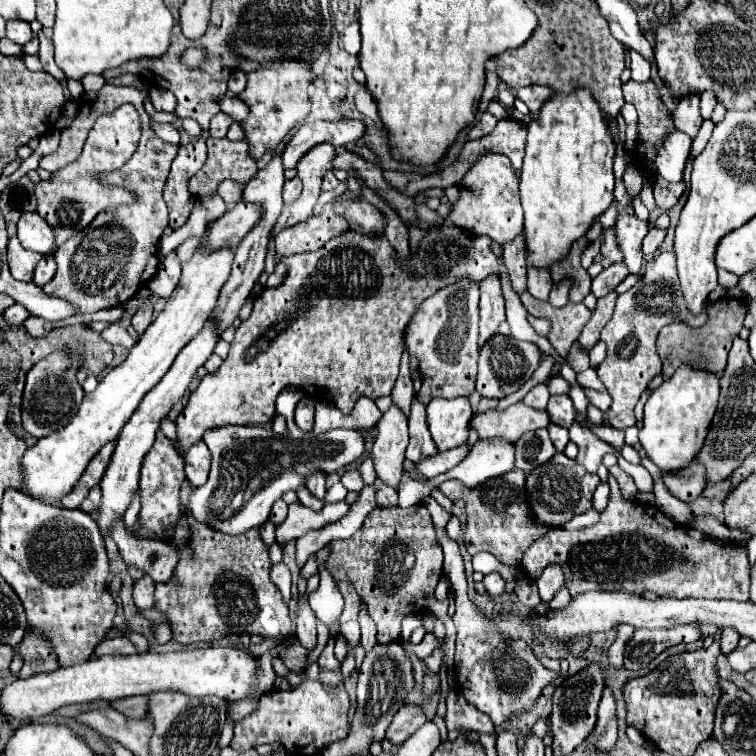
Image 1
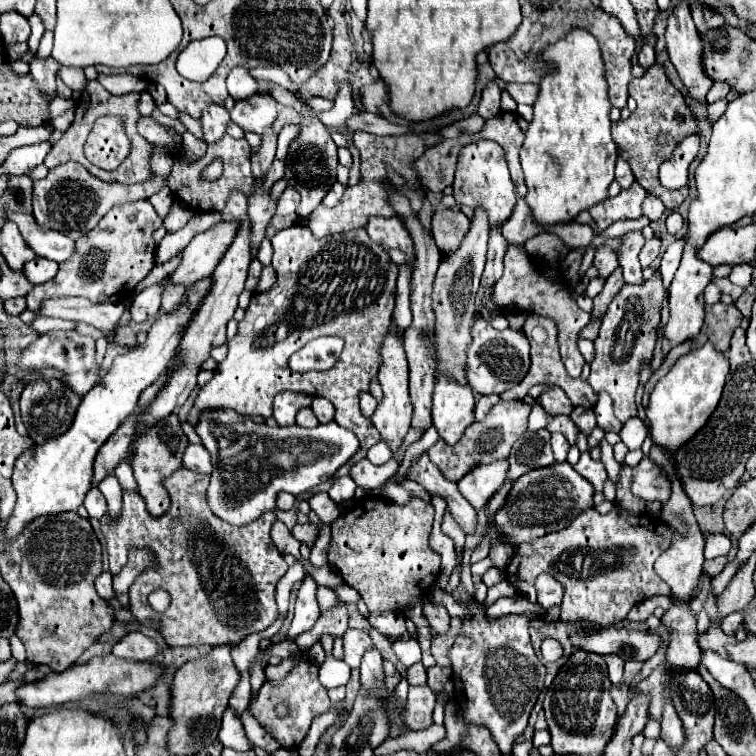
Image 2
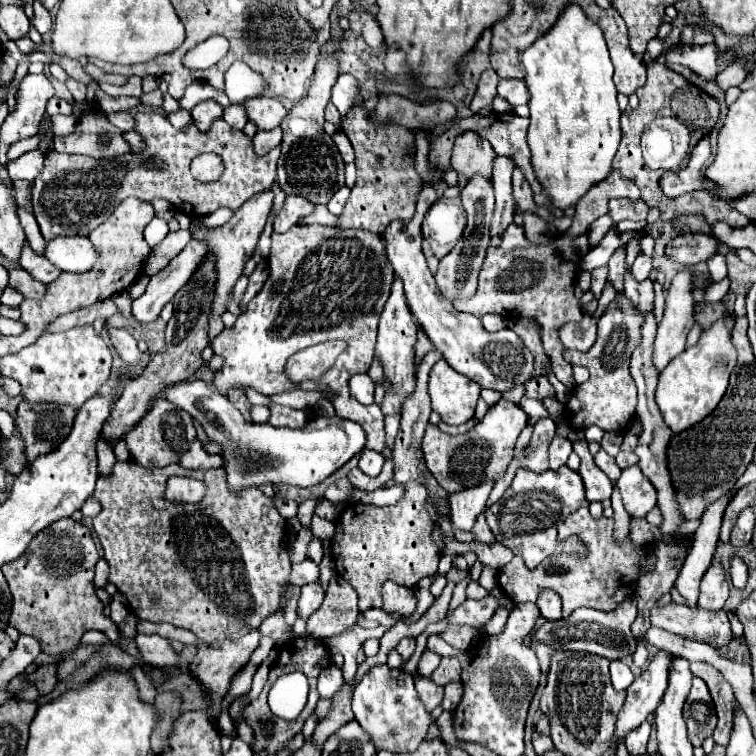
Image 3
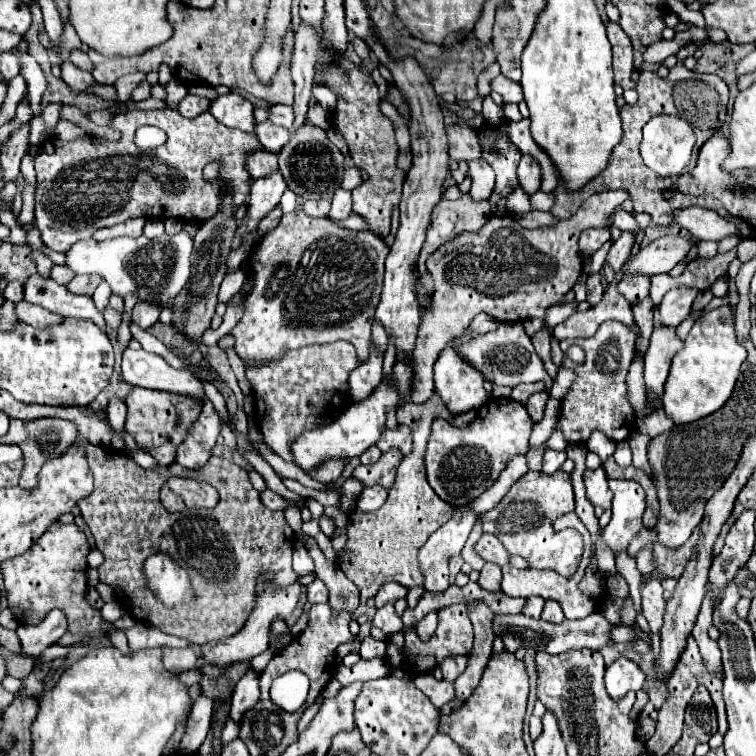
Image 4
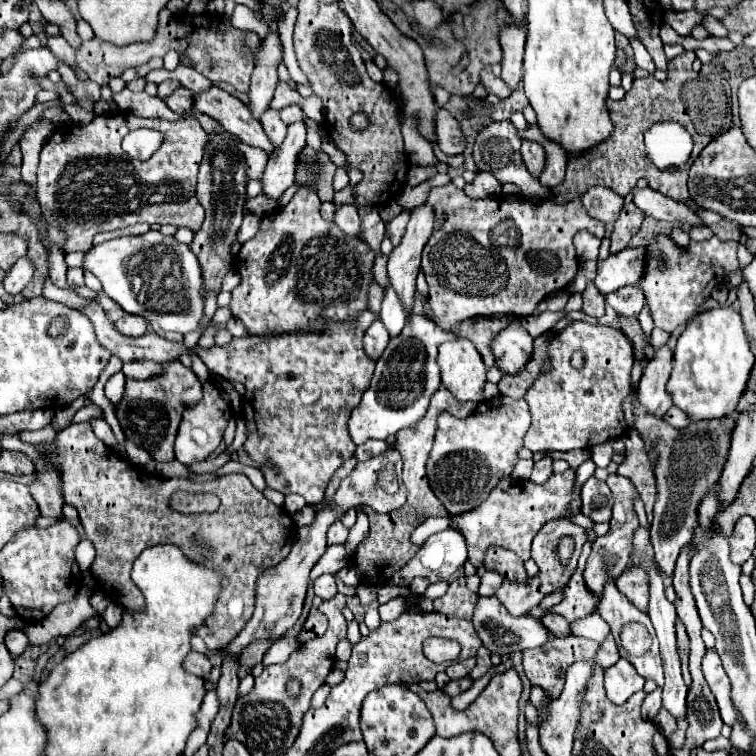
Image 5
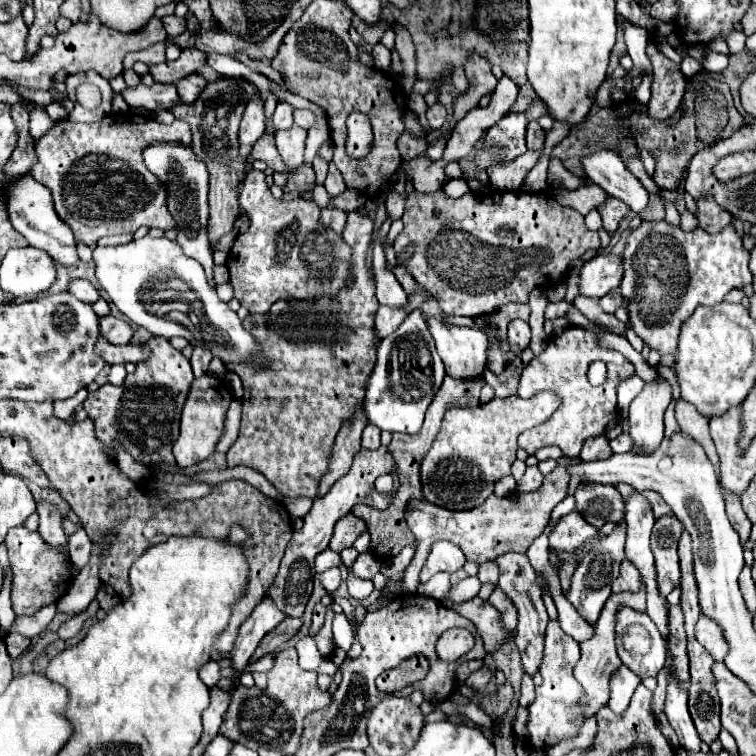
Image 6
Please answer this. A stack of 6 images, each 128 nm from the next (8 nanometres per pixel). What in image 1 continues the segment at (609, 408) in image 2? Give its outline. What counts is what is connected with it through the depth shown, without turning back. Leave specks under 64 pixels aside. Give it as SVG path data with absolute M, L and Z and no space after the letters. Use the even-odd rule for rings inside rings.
M588 368L588 370L585 370L583 372L580 372L577 374L577 383L582 388L589 388L600 392L606 392L606 387L599 379L596 369L594 368Z

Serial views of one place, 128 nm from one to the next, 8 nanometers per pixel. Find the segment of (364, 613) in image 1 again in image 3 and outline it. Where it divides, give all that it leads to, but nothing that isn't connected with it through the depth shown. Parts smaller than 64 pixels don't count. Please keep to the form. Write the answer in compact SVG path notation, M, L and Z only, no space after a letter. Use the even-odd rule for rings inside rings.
M374 664L362 676L354 690L352 712L360 726L364 726L364 730L370 732L376 748L390 752L416 750L424 740L428 726L432 724L432 716L424 712L424 706L416 696L412 676L402 670L392 670L386 664Z

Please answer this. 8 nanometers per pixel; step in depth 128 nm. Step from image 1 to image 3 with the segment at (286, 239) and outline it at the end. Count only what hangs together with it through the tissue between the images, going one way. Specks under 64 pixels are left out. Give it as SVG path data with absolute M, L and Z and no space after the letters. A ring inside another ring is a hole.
M354 106L348 112L344 120L344 132L356 152L358 180L334 228L364 228L378 234L384 232L390 220L412 220L416 212L416 200L424 184L420 174L414 170L414 164L404 164L408 150L414 148L414 132L396 124L372 124L370 112L360 106Z

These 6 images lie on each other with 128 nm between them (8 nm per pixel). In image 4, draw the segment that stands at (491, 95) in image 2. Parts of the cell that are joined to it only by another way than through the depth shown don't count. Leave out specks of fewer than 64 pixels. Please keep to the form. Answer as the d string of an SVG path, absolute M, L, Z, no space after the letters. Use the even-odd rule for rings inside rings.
M497 62L491 64L481 72L478 76L477 88L478 88L478 96L484 99L486 96L491 94L491 86L490 83L496 76L501 74L500 66Z

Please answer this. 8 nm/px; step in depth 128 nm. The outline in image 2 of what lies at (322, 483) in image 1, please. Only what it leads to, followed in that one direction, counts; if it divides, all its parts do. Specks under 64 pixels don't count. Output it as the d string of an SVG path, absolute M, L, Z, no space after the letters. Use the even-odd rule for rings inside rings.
M318 492L318 494L312 494L310 500L308 500L310 508L318 514L320 524L326 524L330 526L334 522L334 518L340 514L340 508L336 502L330 500L330 496L326 492ZM312 523L295 525L292 531L299 542L305 543L311 549L318 537L319 527Z

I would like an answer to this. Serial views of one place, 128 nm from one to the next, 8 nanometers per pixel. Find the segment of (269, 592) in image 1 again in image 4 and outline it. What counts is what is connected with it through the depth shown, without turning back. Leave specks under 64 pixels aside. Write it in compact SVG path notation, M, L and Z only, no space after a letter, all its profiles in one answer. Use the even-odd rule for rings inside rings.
M88 442L84 448L94 474L94 492L80 500L78 508L96 540L96 548L104 554L104 564L98 568L100 582L114 588L120 606L136 620L184 638L190 644L222 640L240 632L254 610L256 582L260 576L284 588L298 578L292 570L294 532L284 512L272 512L260 502L260 494L250 484L244 468L212 456L200 470L186 470L176 462L164 468L144 470L120 450L116 450L116 456L110 456L106 448L96 448ZM172 476L212 484L220 494L218 504L210 510L200 510L204 514L168 512L158 492ZM156 552L168 554L188 572L194 602L168 608L156 600L144 576L144 562Z

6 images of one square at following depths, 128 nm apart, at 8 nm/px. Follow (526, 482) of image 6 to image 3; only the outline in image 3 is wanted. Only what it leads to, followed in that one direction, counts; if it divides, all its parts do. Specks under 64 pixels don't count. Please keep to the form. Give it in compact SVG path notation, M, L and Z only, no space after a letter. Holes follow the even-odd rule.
M556 434L554 440L550 442L550 468L558 470L560 466L564 466L570 452L572 452L572 444L568 442L568 438Z

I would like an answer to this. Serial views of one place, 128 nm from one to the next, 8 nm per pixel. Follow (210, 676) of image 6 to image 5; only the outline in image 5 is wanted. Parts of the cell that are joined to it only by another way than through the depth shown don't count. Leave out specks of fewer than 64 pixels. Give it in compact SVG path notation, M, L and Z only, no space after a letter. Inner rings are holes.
M188 652L188 656L184 658L184 670L186 672L190 672L190 674L196 674L196 676L204 676L204 674L208 674L210 670L212 670L212 664L210 664L210 660L204 656L204 654L200 654L200 652Z

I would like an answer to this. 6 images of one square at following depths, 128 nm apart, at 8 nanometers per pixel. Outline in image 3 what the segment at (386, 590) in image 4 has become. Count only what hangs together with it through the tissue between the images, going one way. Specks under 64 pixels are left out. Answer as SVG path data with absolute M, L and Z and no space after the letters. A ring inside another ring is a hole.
M394 582L384 584L384 610L398 612L402 616L410 616L416 610L416 594L410 588L398 586Z

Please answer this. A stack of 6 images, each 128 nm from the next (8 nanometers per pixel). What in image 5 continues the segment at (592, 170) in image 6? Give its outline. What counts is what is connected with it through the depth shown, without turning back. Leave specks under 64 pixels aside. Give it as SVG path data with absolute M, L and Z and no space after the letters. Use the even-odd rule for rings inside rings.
M642 188L642 190L632 190L634 194L634 204L648 216L656 220L666 220L666 222L680 222L692 226L704 226L702 218L688 208L684 202L674 202L668 196L654 192L652 188Z

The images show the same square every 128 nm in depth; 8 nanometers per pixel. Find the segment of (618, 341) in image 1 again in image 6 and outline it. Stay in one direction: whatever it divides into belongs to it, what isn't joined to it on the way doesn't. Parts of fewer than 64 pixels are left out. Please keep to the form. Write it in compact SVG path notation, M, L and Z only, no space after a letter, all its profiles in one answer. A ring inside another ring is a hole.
M570 326L562 334L552 336L546 350L534 356L534 360L524 368L520 376L518 396L532 398L534 394L548 390L562 398L562 406L558 406L558 410L546 422L534 426L528 432L522 432L518 436L518 446L524 448L528 454L534 454L544 446L558 446L564 452L564 456L578 458L582 444L592 436L606 434L608 424L618 416L616 388L622 380L630 378L632 374L634 374L634 366L632 362L628 362L626 356L622 356L616 350L598 346L598 336L590 330L584 330L582 326ZM594 360L602 360L608 368L608 376L602 386L592 386L586 376L588 366Z

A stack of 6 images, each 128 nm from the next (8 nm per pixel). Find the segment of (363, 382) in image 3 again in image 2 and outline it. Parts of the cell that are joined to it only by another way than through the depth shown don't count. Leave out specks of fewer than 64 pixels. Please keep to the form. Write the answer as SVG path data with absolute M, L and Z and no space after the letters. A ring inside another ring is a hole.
M366 392L366 394L360 394L360 410L362 410L362 414L366 416L366 418L370 418L372 414L374 414L374 410L376 410L376 400L374 400L374 396L370 394L370 392Z

